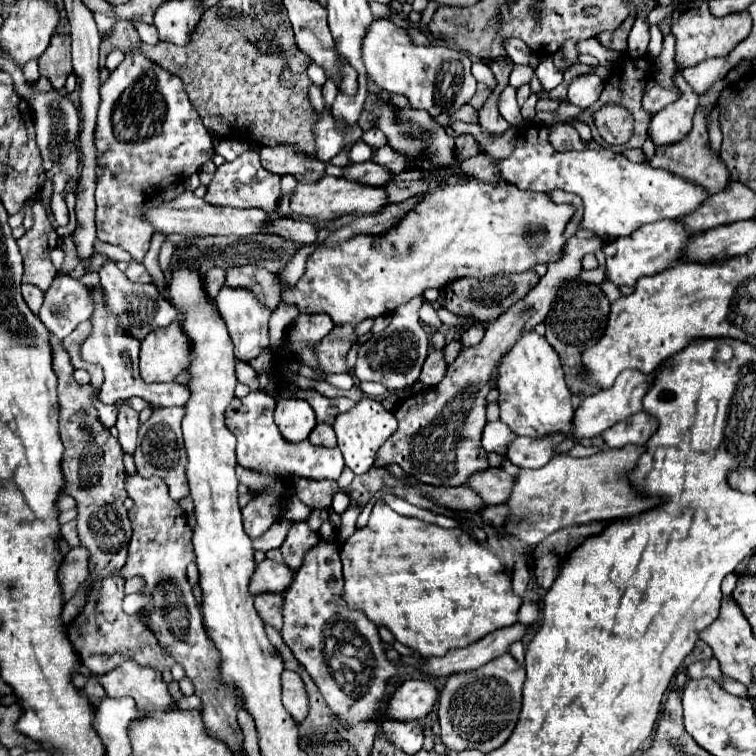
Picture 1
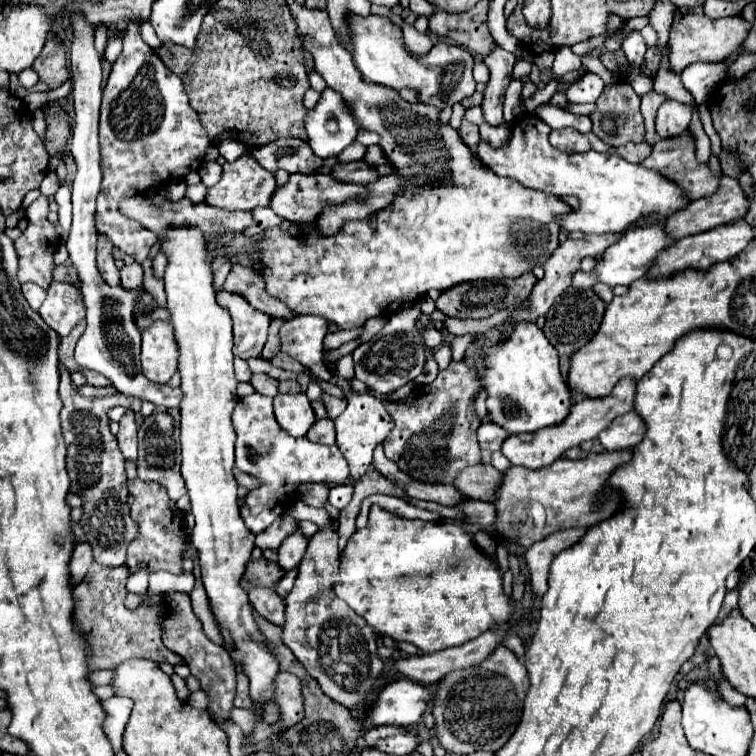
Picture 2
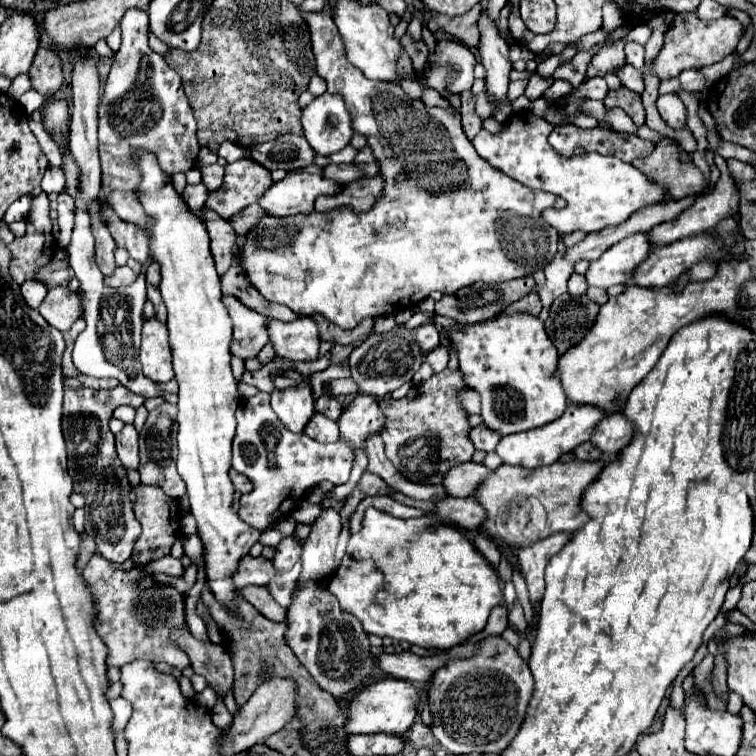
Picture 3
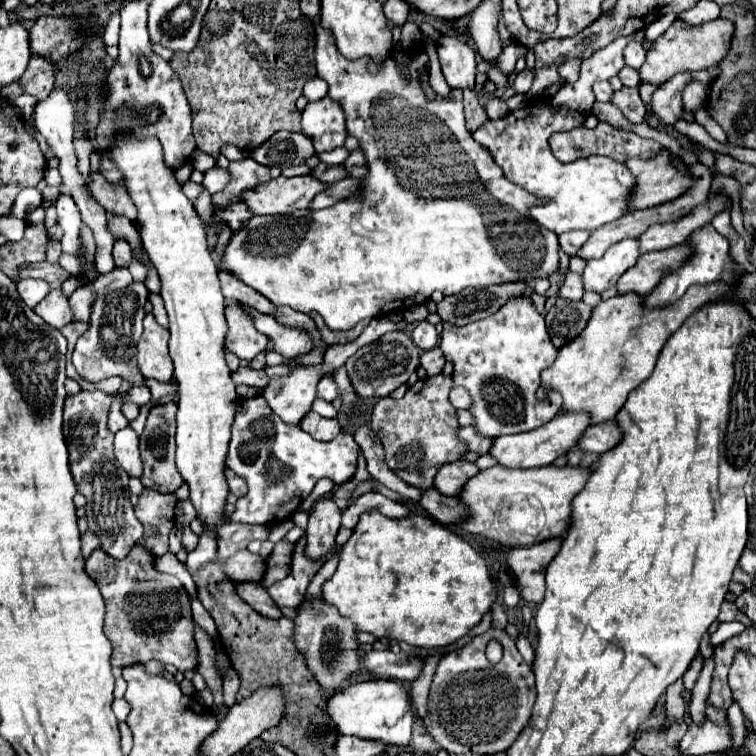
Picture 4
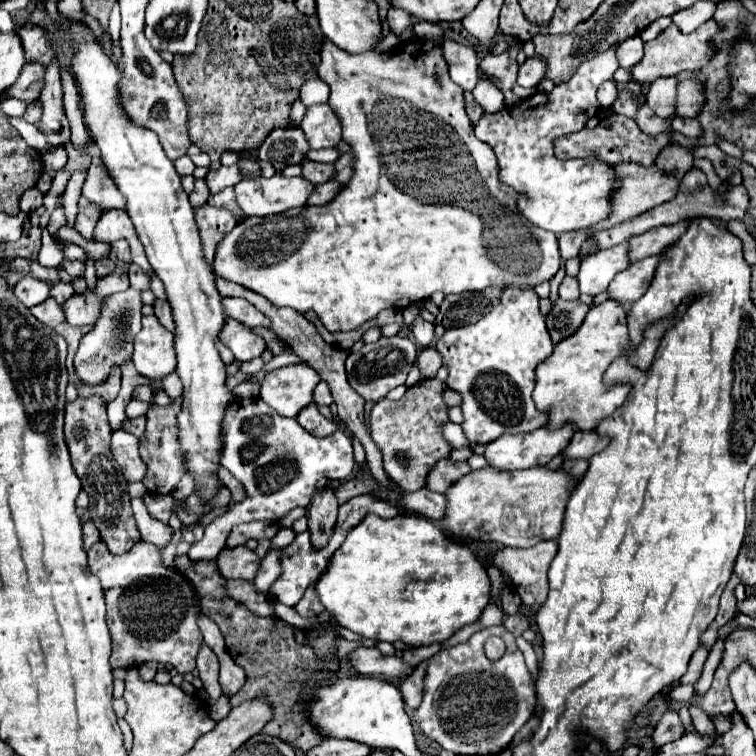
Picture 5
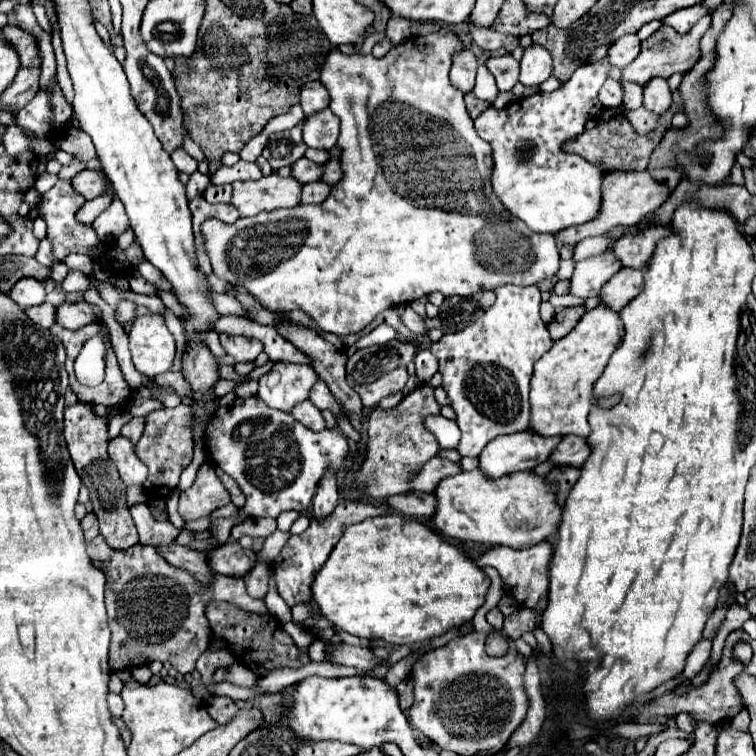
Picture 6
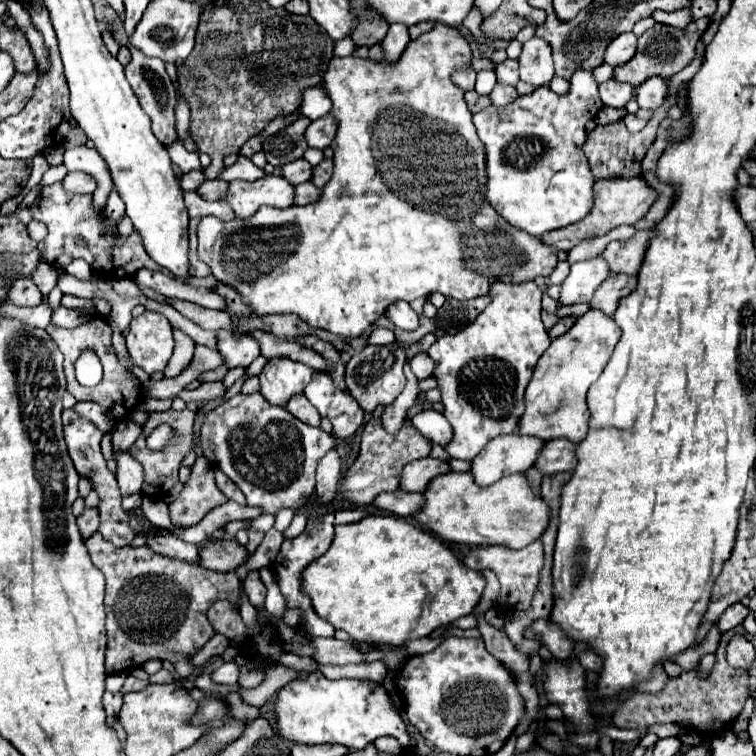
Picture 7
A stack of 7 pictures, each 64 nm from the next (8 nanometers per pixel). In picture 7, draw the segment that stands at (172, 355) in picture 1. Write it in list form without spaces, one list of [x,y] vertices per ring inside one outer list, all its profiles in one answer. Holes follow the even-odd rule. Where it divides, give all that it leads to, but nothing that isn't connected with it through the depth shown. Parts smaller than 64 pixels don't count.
[[[146,310],[130,322],[126,344],[138,368],[142,368],[146,374],[162,372],[174,348],[172,326],[166,316]]]

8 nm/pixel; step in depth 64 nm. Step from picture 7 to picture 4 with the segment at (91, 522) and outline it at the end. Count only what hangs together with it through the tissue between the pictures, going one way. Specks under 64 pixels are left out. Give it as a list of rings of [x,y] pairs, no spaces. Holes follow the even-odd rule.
[[[88,530],[88,532],[82,536],[82,556],[88,558],[94,548],[98,548],[98,536]]]

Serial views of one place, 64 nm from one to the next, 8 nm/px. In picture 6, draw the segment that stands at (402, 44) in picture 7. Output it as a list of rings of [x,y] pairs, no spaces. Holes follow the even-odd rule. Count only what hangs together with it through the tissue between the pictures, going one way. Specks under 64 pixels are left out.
[[[390,16],[388,20],[388,28],[386,28],[386,36],[394,42],[394,46],[406,42],[410,38],[410,20],[402,18],[402,16]]]

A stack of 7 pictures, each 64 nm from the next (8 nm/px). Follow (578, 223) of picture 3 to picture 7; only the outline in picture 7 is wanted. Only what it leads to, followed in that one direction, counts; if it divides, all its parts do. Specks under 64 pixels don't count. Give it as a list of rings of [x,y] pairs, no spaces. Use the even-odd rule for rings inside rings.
[[[578,69],[569,82],[570,91],[564,96],[552,92],[548,86],[540,86],[532,94],[520,96],[504,108],[488,106],[474,116],[474,126],[478,130],[480,140],[486,144],[488,156],[486,198],[508,224],[526,230],[532,236],[542,236],[550,230],[574,224],[586,214],[590,214],[592,208],[592,186],[596,180],[590,172],[588,158],[584,156],[580,146],[586,140],[586,122],[592,120],[604,104],[598,96],[598,82],[592,70]]]

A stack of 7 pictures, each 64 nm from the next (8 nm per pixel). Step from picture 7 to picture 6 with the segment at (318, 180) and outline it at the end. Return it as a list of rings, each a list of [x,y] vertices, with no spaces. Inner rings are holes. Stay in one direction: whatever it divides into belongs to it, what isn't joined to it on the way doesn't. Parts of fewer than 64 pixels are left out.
[[[332,158],[330,162],[326,162],[326,164],[324,164],[326,172],[324,172],[322,182],[326,182],[326,184],[336,184],[338,180],[342,180],[342,168],[340,168],[338,160],[340,160],[340,158]]]

